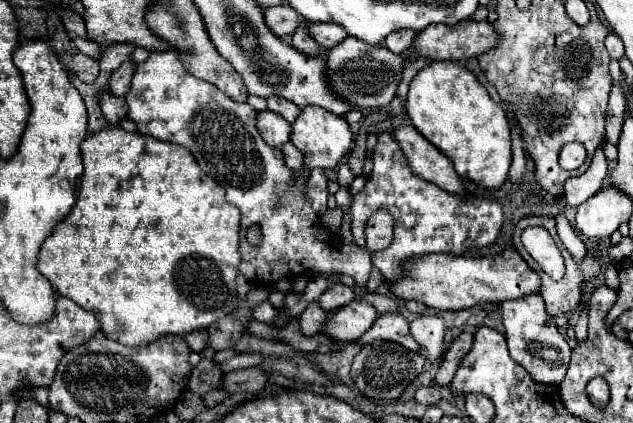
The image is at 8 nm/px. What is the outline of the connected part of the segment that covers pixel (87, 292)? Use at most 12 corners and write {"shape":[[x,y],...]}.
{"shape":[[81,143],[39,251],[123,345],[237,303],[239,209],[191,151]]}

